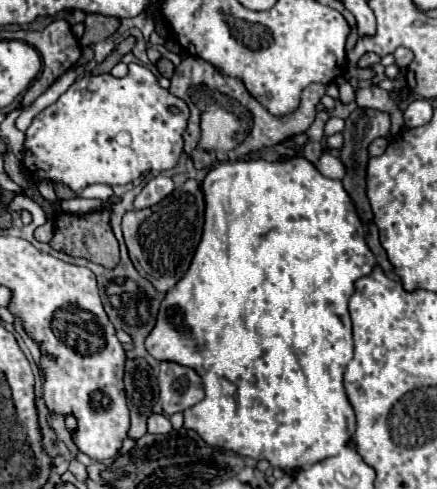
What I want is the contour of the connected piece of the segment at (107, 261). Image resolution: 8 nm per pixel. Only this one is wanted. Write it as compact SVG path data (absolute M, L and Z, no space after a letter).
M99 210L99 212L91 212L91 214L83 214L83 216L57 212L55 236L51 238L49 244L51 244L51 248L63 250L69 256L81 256L81 258L87 258L105 268L113 268L119 262L119 244L109 226L109 210Z

